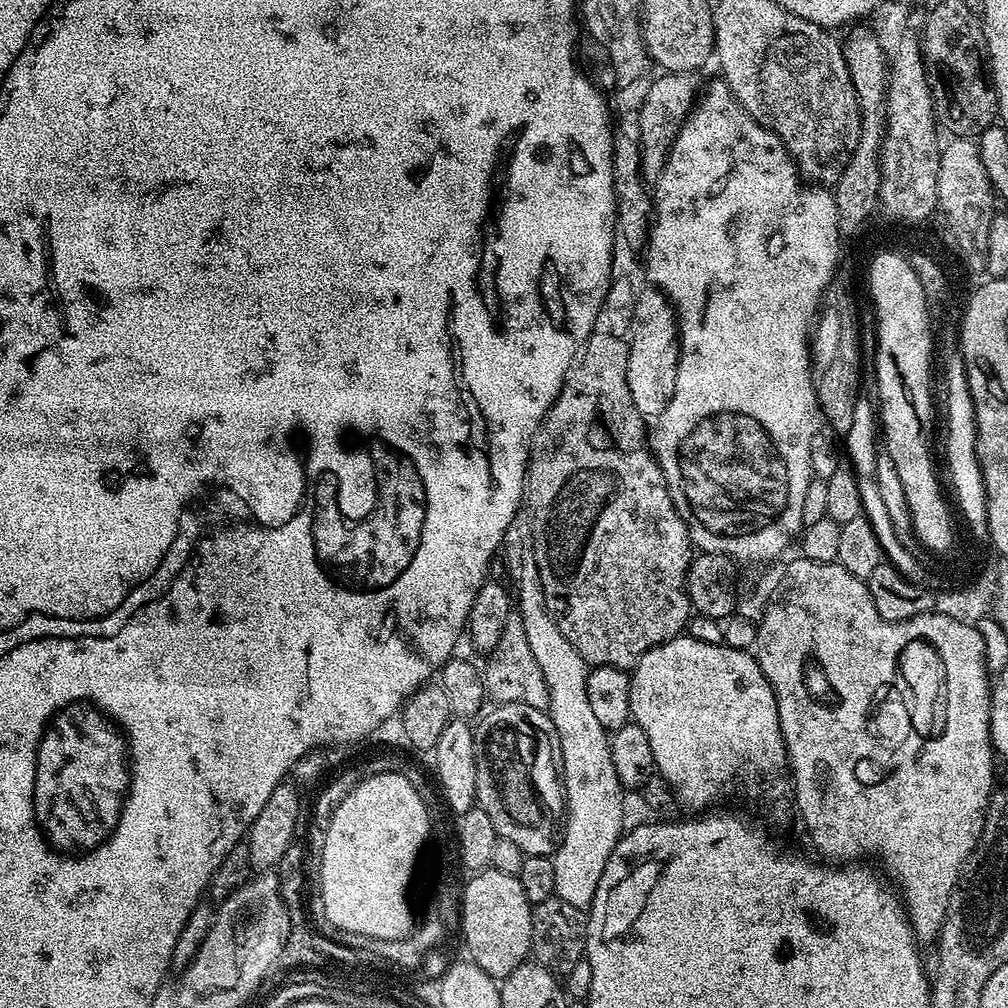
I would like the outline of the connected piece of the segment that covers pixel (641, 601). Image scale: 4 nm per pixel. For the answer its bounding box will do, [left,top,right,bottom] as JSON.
[526,330,694,670]

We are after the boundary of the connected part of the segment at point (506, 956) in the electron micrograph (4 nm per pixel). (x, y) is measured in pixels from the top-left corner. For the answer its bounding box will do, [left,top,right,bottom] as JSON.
[459,866,533,982]

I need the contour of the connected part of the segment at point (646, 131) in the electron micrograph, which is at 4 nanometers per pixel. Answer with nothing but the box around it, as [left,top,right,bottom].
[639,73,702,186]

